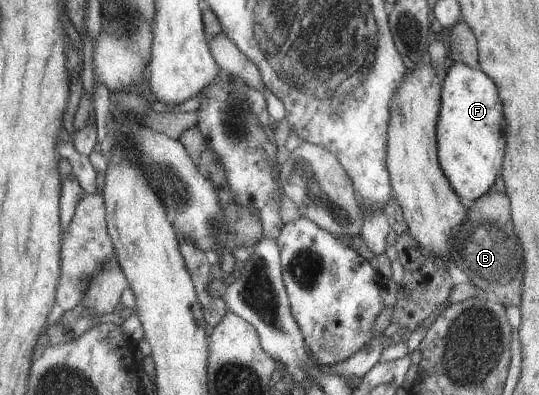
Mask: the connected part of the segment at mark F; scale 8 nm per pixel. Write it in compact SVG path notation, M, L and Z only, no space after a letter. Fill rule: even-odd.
M458 63L445 72L437 123L437 154L440 167L459 199L472 202L486 193L499 175L505 147L505 121L495 85L485 73Z

